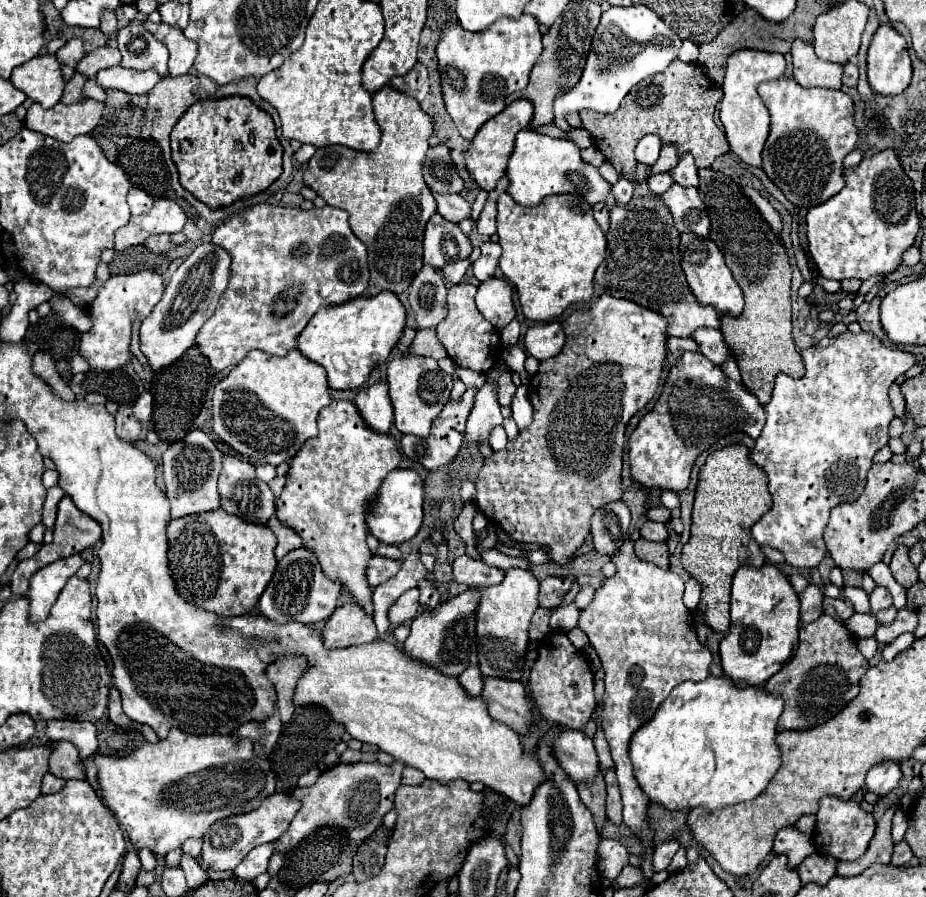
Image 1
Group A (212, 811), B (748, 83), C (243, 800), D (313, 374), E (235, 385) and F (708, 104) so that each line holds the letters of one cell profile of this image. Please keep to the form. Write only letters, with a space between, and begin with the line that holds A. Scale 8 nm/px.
A C
B
D E
F

